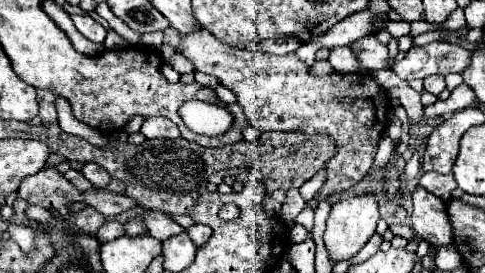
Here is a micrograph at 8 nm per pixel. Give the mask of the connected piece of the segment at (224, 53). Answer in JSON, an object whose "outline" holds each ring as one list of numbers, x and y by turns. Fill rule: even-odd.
{"outline":[[206,29,182,37,182,49,180,49,196,67,196,71,210,73,220,79,222,85,226,85,230,91,236,93,238,103,242,105,250,125,258,127,260,131,300,131,304,139,312,139,316,135,328,135,336,143,336,155,326,163,326,183,316,193,316,199,328,199,334,193,346,191,352,185,356,185,360,179,366,177,376,149,378,141,382,139,386,127,388,127,388,113,390,113,390,99,382,87,378,87,376,79,368,73,340,73,332,71,326,77,314,77,310,73,310,67,306,71,306,65,294,55,270,55,270,53,256,53,256,49,234,49,228,47]]}

